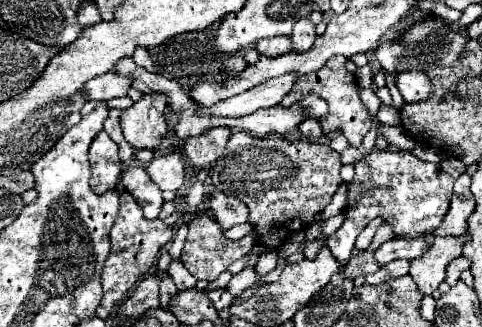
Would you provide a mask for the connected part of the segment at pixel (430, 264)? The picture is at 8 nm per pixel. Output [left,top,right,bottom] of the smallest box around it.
[410,237,466,295]

